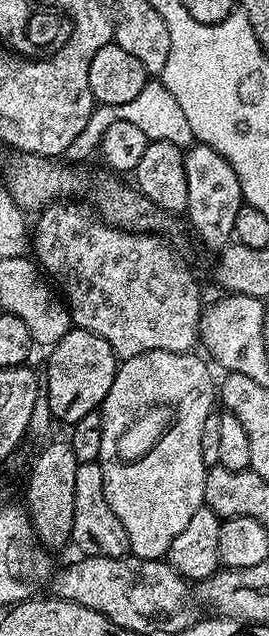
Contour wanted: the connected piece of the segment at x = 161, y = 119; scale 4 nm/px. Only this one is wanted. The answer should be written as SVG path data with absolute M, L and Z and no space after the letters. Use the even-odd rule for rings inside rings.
M152 78L149 79L146 86L142 86L141 92L131 102L101 104L93 107L86 126L82 126L82 131L76 135L74 142L66 146L63 159L68 162L76 162L72 160L84 160L91 152L93 155L100 147L100 136L106 132L106 126L110 126L113 122L131 122L132 125L138 126L138 130L142 130L142 134L146 134L149 141L174 142L174 146L182 149L187 149L194 140L190 122L186 122L186 114L182 114L182 109L174 99L174 94L166 90L166 86L159 78Z

